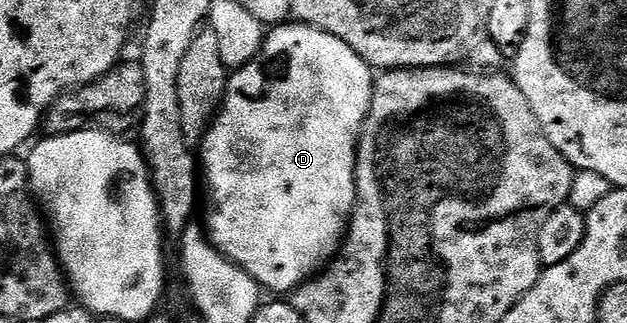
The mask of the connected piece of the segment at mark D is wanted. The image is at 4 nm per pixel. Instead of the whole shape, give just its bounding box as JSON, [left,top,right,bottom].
[198,23,373,295]

